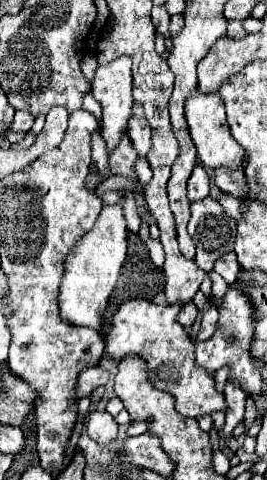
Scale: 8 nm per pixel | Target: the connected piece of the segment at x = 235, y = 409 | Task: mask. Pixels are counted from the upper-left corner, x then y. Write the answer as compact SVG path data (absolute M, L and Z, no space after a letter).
M226 384L224 386L224 396L226 396L228 412L226 412L224 430L218 434L220 436L220 448L226 448L226 438L232 436L232 430L242 422L244 404L246 404L246 392L242 392L242 388L238 388L236 384Z

